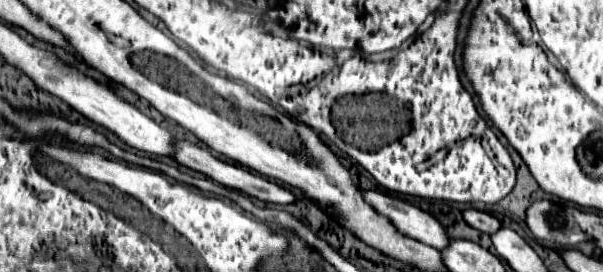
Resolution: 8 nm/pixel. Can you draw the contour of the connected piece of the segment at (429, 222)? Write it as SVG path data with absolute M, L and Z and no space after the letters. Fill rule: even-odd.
M369 189L363 191L363 201L371 205L371 209L375 209L381 217L387 217L391 225L399 229L399 233L405 233L415 241L421 241L435 249L443 249L449 243L445 229L439 225L435 217L397 197Z

